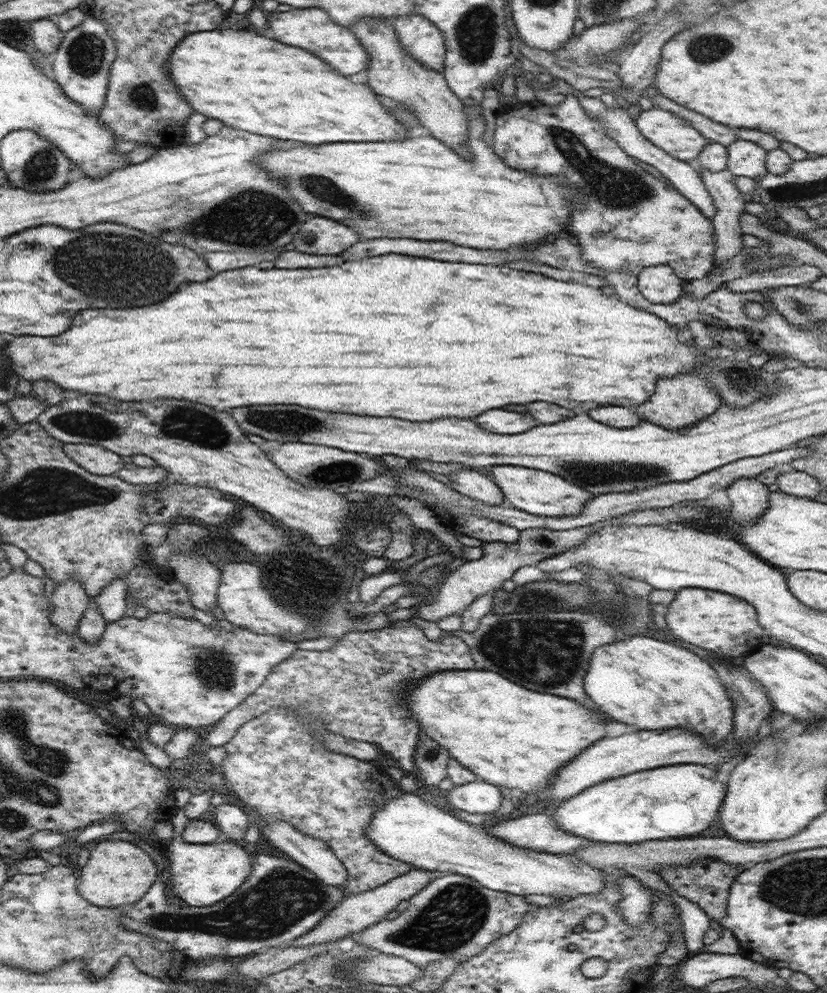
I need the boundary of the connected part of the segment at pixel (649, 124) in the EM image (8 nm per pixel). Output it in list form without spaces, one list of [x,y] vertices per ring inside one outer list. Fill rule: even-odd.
[[[647,104],[635,123],[652,144],[683,161],[696,161],[709,142],[692,123],[680,115]]]

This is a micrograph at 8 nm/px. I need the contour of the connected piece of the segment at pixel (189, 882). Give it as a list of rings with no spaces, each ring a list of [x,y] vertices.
[[[176,808],[172,818],[174,824],[174,838],[168,846],[168,860],[170,860],[170,874],[176,894],[184,902],[193,907],[205,907],[216,904],[223,898],[236,892],[238,886],[252,874],[252,858],[250,854],[232,841],[220,839],[208,844],[188,844],[182,838],[188,820],[183,808]]]

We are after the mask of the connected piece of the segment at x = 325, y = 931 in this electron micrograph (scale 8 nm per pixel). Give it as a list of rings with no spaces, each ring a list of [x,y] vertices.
[[[413,868],[410,872],[402,874],[402,876],[398,878],[393,878],[390,882],[382,886],[377,886],[372,890],[358,894],[348,895],[340,902],[340,906],[336,906],[328,916],[324,916],[324,918],[320,920],[320,924],[316,924],[314,930],[310,930],[310,932],[306,932],[306,934],[303,934],[300,938],[296,938],[296,942],[290,945],[306,947],[328,941],[336,942],[336,940],[352,936],[352,934],[366,929],[368,926],[382,921],[390,911],[396,910],[402,900],[410,900],[416,893],[424,889],[432,879],[434,879],[434,875],[430,870]]]

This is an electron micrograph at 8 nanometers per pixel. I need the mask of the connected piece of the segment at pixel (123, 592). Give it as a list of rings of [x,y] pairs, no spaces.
[[[126,575],[121,578],[115,578],[110,582],[96,598],[96,606],[100,608],[106,622],[116,622],[124,616],[124,610],[127,606],[127,581]]]

